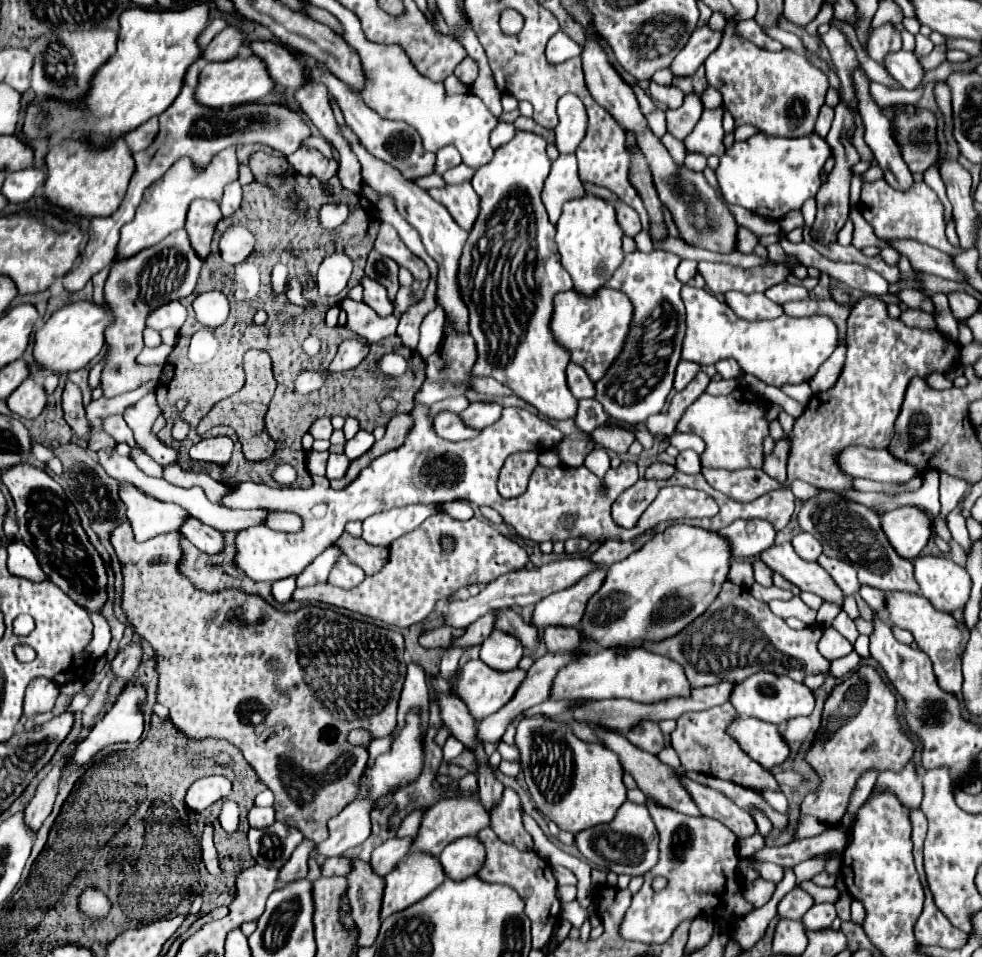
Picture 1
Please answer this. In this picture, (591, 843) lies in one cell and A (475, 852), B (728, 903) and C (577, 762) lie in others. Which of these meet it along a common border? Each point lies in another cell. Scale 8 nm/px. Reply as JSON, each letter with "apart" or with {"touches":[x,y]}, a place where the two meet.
{"A":"apart","B":{"touches":[658,838]},"C":{"touches":[603,823]}}

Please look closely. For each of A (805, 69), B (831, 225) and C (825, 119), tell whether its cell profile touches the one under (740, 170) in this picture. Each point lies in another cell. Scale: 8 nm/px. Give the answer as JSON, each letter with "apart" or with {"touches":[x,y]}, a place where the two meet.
{"A":{"touches":[785,136]},"B":{"touches":[828,145]},"C":{"touches":[819,135]}}

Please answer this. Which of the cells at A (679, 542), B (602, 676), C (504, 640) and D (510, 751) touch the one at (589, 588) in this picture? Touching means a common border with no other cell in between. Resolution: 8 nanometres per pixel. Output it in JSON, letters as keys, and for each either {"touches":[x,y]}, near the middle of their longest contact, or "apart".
{"A":{"touches":[592,597]},"B":"apart","C":"apart","D":"apart"}

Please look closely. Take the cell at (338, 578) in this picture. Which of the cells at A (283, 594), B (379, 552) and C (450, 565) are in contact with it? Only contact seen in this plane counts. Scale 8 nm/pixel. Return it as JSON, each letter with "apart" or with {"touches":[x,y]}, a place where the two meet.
{"A":"apart","B":{"touches":[354,563]},"C":{"touches":[345,588]}}

